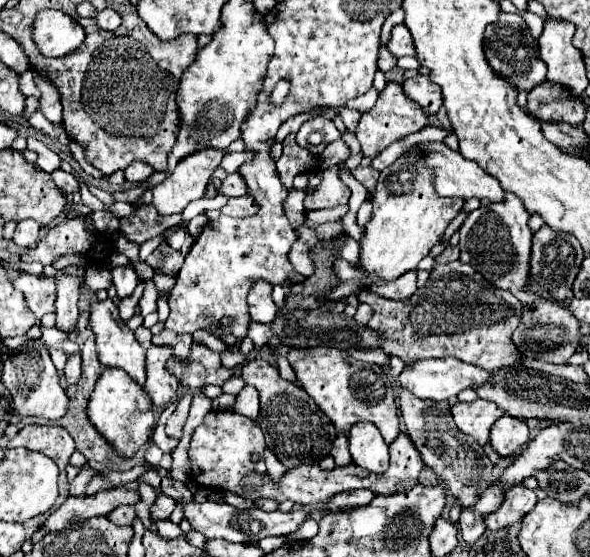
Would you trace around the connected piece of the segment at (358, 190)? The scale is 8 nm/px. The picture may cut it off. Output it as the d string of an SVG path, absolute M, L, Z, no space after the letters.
M340 164L340 166L338 166L338 172L340 172L340 176L342 176L342 182L344 182L344 184L348 184L348 188L352 190L352 196L350 196L350 202L348 202L348 206L350 206L350 210L348 210L348 212L356 214L356 210L360 208L360 202L364 202L364 200L366 200L368 190L366 190L360 182L356 182L356 180L350 176L350 170L348 170L344 164Z

